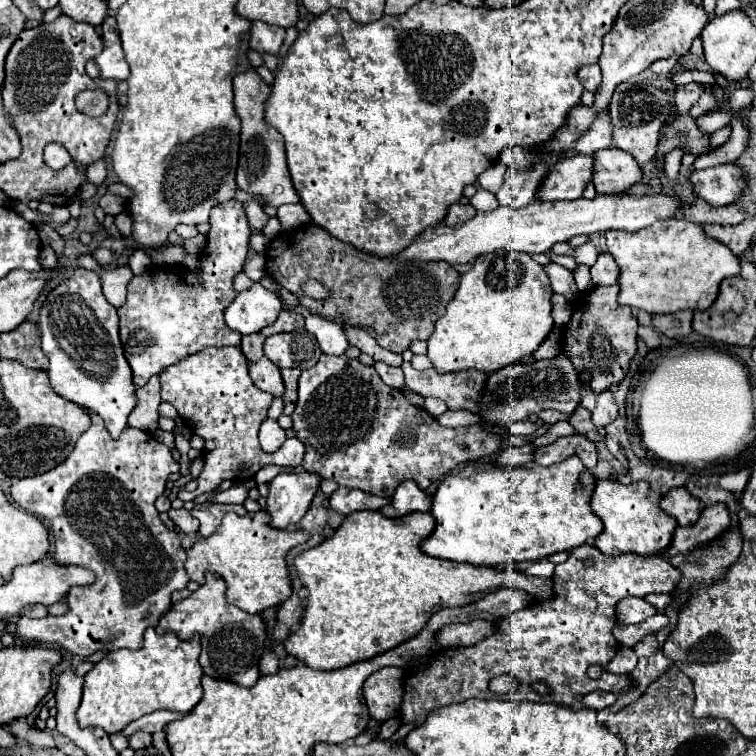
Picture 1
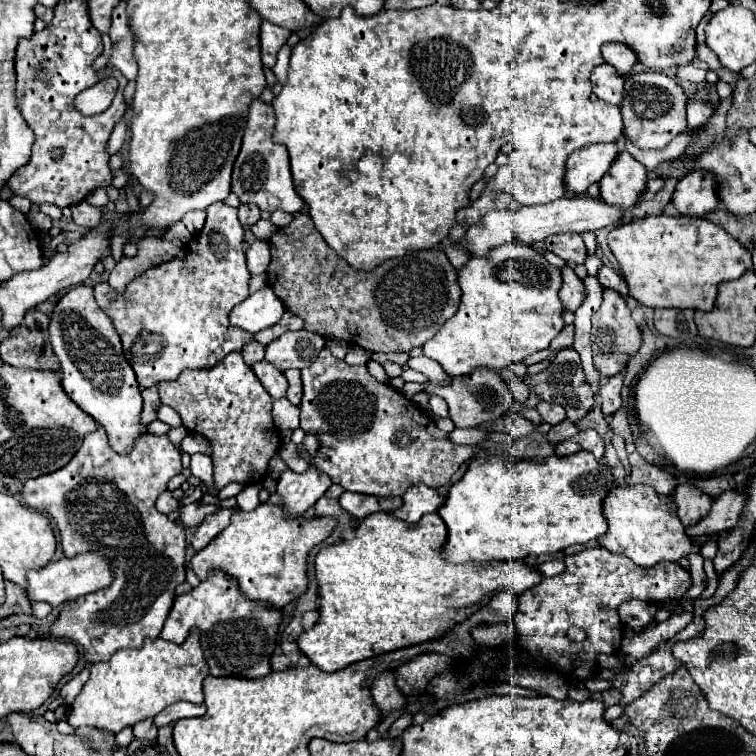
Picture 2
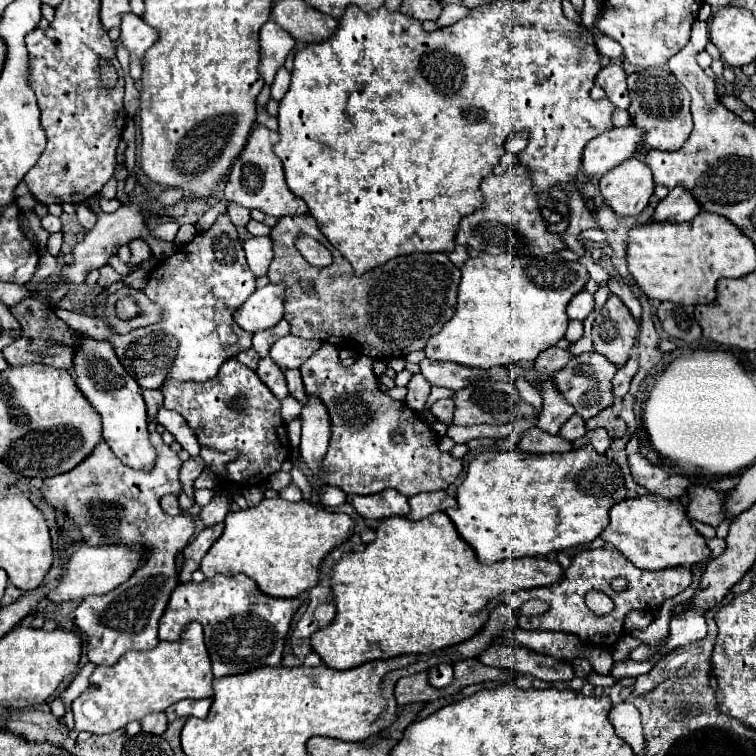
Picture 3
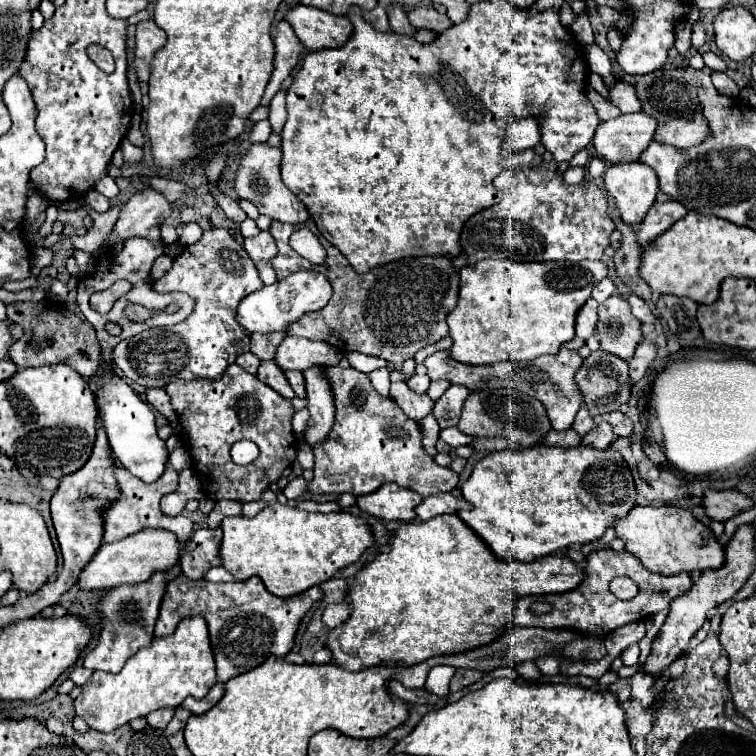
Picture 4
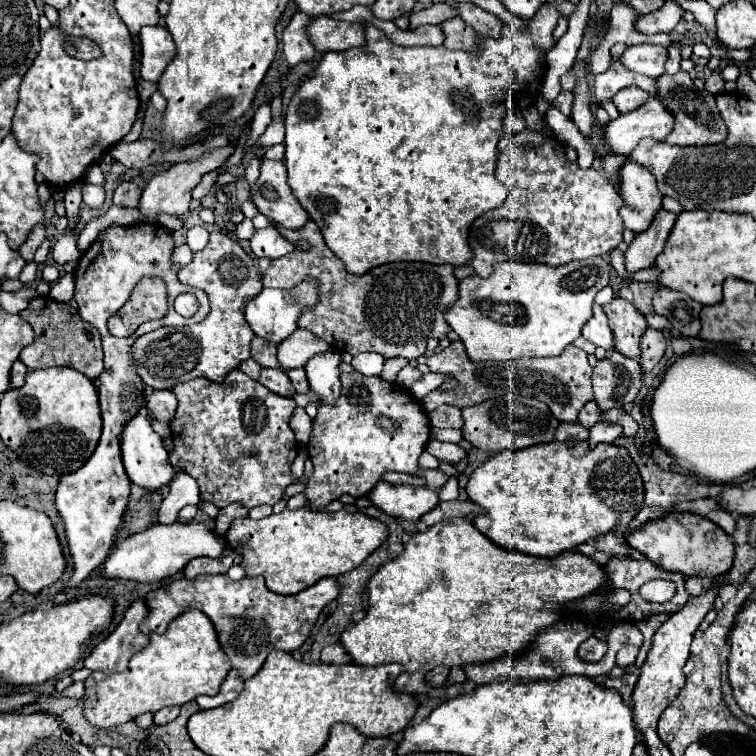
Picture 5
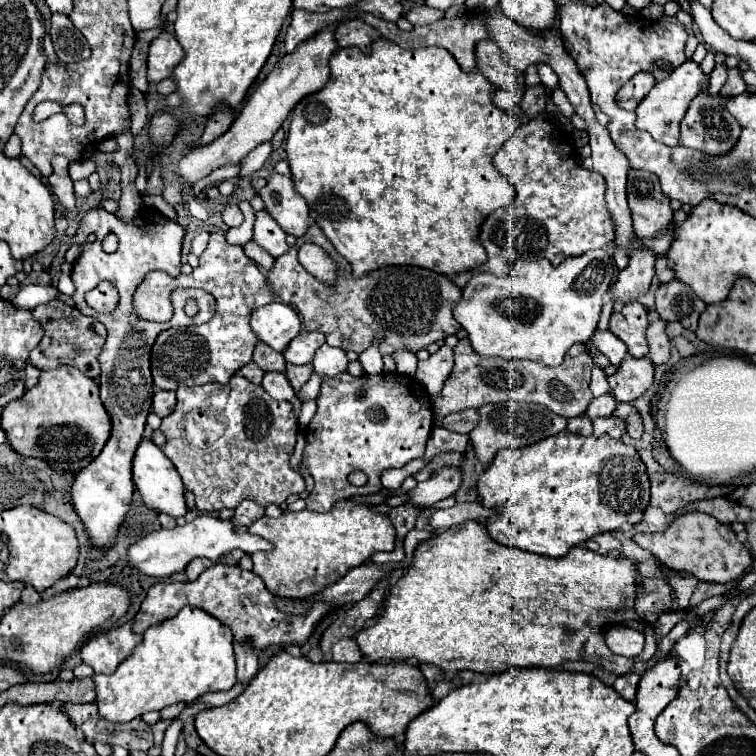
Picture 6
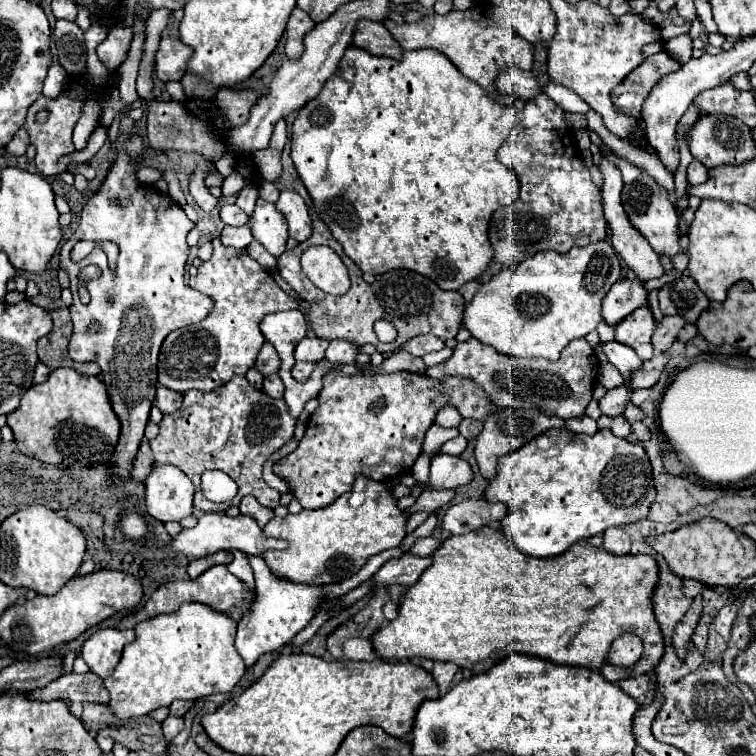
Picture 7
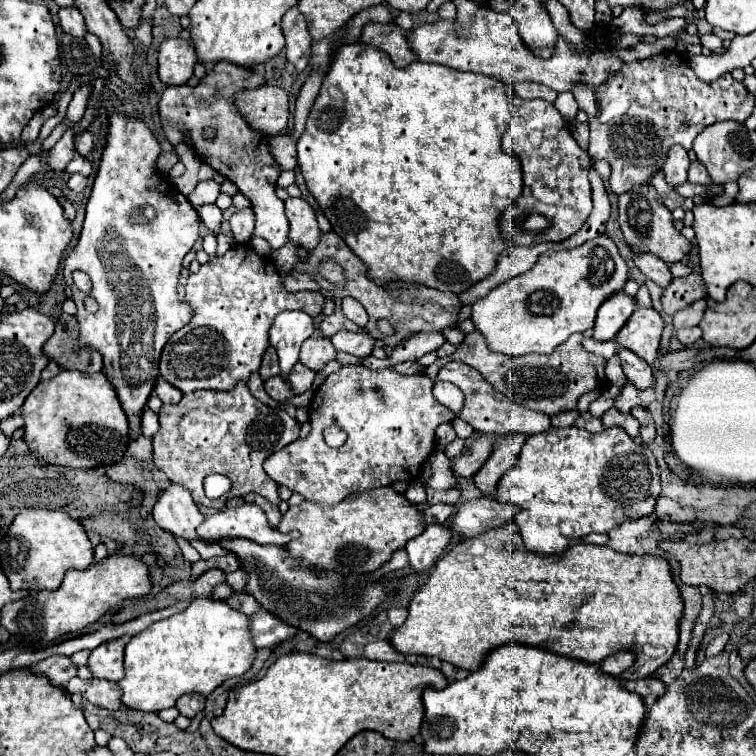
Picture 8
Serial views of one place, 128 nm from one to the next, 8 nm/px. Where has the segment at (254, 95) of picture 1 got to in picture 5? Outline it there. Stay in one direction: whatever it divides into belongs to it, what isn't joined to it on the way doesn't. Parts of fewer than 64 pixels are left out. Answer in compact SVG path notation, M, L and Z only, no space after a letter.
M276 160L260 162L260 176L250 186L250 198L266 218L286 228L300 228L308 220L308 212L300 206L298 198L286 184L286 166Z

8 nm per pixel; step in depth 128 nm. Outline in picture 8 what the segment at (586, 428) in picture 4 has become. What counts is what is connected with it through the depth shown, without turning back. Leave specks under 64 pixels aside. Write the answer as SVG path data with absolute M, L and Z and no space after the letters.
M630 382L620 390L618 398L614 400L614 408L618 408L618 410L624 412L624 414L628 414L630 408L634 408L634 406L638 406L638 404L640 404L638 390L636 390L634 384L630 384Z

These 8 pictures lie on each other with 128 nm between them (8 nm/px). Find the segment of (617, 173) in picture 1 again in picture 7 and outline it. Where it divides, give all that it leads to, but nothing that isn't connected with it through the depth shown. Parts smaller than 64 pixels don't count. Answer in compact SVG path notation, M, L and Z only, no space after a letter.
M642 172L634 182L624 186L622 204L624 204L624 210L630 218L630 222L648 240L648 244L654 248L654 252L666 254L666 256L676 256L682 252L678 246L678 238L680 238L678 236L678 218L676 218L674 204L670 202L670 194L662 186L662 196L660 196L660 186L650 174Z

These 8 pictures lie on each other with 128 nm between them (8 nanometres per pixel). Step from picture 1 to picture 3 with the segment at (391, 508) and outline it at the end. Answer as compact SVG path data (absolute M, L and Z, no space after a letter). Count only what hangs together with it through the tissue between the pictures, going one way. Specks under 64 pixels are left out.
M444 490L438 492L422 492L412 498L408 498L410 504L410 514L406 516L408 520L422 520L424 516L430 516L434 512L444 512L448 508L456 506L456 498L448 496Z

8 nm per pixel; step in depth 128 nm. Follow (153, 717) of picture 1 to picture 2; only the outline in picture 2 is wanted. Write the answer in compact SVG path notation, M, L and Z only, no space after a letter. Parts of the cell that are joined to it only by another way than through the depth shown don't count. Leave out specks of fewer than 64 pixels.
M176 702L176 704L164 708L160 714L156 714L152 720L154 720L154 726L160 728L160 726L166 726L166 724L174 724L176 720L182 720L182 718L202 716L204 710L206 710L204 704L196 706L196 704L190 704L190 702Z

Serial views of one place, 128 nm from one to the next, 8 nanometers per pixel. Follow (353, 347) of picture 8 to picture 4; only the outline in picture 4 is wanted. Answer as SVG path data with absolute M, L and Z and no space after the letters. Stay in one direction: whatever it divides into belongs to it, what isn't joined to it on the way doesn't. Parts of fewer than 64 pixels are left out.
M312 366L304 372L306 378L306 400L310 412L310 424L306 428L304 440L308 446L322 444L332 426L334 426L334 404L332 390L328 390L328 382L324 382L324 374L320 374L320 366Z

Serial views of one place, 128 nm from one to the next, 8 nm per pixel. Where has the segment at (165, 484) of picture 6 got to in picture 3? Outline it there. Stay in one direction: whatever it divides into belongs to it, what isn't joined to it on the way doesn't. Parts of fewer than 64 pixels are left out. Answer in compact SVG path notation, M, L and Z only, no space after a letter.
M78 334L76 340L78 344L74 348L74 360L70 372L74 376L78 390L102 418L102 438L126 466L150 470L156 456L152 444L148 442L148 416L142 398L142 388L124 370L124 366L116 358L110 340L96 340L86 334Z

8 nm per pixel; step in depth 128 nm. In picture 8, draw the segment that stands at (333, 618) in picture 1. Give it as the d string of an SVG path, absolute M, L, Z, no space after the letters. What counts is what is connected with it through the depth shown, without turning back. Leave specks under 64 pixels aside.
M508 522L506 526L486 530L476 538L466 538L436 562L428 582L410 600L406 622L390 634L390 644L404 656L436 656L468 672L478 670L484 664L482 656L508 642L520 642L534 648L540 646L542 650L588 664L598 664L618 650L632 650L636 662L622 678L640 680L654 674L674 654L680 616L680 592L664 558L620 554L608 546L584 542L576 542L556 556L536 556L524 548L518 526Z

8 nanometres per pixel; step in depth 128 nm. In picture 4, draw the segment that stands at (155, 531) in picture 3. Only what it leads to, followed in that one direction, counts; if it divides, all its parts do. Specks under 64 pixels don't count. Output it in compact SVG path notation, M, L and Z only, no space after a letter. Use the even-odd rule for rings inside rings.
M114 462L112 466L114 466L114 474L116 474L118 488L120 488L120 498L116 502L110 502L102 510L104 542L116 542L116 540L122 540L122 538L126 538L130 534L136 534L140 530L146 530L146 528L164 528L164 530L170 530L172 534L176 534L176 538L180 542L186 542L192 536L194 522L188 516L184 516L184 514L180 514L180 516L166 516L160 510L160 498L164 494L170 494L170 492L174 492L178 488L178 474L176 474L176 470L170 464L166 464L164 474L156 482L152 482L152 484L146 484L146 482L134 478L118 462ZM158 570L150 576L150 580L134 584L134 586L118 586L108 590L102 600L96 604L96 612L102 624L98 644L94 650L88 652L84 658L84 666L90 670L104 670L104 672L120 672L124 662L136 654L142 646L150 646L154 638L154 624L158 620L160 604L166 594L166 580L164 572Z

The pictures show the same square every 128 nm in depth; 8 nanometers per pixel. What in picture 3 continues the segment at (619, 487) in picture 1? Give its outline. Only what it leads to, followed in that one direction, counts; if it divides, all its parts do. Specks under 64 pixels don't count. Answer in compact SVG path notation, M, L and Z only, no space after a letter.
M644 494L644 496L614 504L610 508L610 524L604 528L600 538L606 544L620 550L626 558L630 558L642 570L664 570L668 566L694 566L700 560L706 560L710 556L706 540L692 528L690 520L686 518L686 508L656 494Z

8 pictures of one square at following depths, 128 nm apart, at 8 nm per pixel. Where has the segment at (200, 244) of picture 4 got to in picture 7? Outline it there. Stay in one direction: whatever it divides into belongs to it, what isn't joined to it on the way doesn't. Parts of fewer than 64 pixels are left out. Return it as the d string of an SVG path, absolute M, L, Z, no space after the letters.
M214 238L212 246L212 258L200 264L196 276L190 276L190 286L214 300L214 312L204 322L170 332L160 348L158 382L174 392L192 388L210 392L226 384L234 374L244 376L246 370L254 366L256 354L264 344L264 336L258 328L260 318L270 312L298 308L298 302L290 300L270 272L262 270L246 250L226 248L220 238Z

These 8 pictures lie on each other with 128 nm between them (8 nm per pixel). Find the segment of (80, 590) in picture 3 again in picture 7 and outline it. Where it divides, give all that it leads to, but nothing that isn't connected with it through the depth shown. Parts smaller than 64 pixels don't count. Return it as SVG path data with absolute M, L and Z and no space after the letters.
M208 512L198 518L198 524L194 528L184 528L178 536L174 536L168 544L168 552L176 554L176 556L182 554L188 560L194 560L194 558L204 558L204 556L216 554L218 550L240 550L246 554L260 556L264 550L284 550L284 546L286 546L284 540L266 538L262 534L262 528L256 524L256 520L252 516L240 514L236 518L230 518L226 514Z

